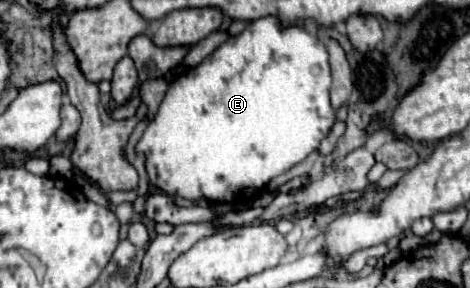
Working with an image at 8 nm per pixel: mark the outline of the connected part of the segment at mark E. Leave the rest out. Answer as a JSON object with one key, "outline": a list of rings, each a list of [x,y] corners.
{"outline":[[[274,17],[256,19],[256,21],[248,23],[242,33],[230,37],[212,55],[208,55],[198,67],[190,69],[188,73],[178,77],[168,87],[156,117],[148,123],[142,139],[136,145],[136,153],[144,153],[144,157],[146,157],[146,173],[148,173],[150,183],[154,187],[158,187],[160,191],[164,191],[166,195],[170,195],[170,197],[196,199],[196,201],[198,199],[206,199],[206,201],[212,201],[212,203],[236,203],[236,201],[248,199],[252,195],[262,193],[272,177],[282,175],[284,171],[292,169],[296,163],[306,159],[312,151],[318,149],[320,141],[328,135],[330,127],[336,121],[336,117],[334,117],[336,113],[334,113],[334,109],[330,105],[330,97],[328,97],[330,83],[332,83],[332,79],[330,79],[330,67],[328,67],[328,53],[326,53],[326,47],[320,43],[320,39],[316,35],[310,35],[300,25],[292,25],[292,27],[280,29],[278,27],[278,19],[274,19]]]}

